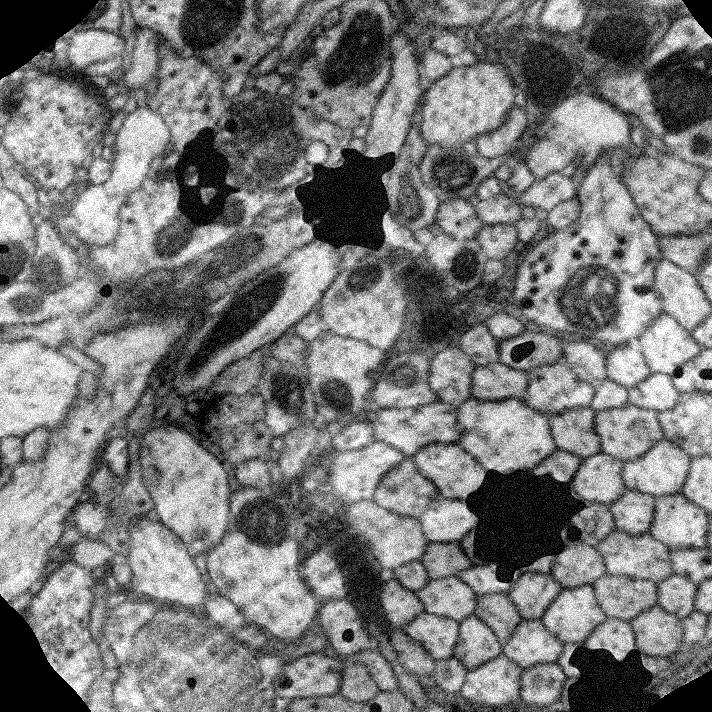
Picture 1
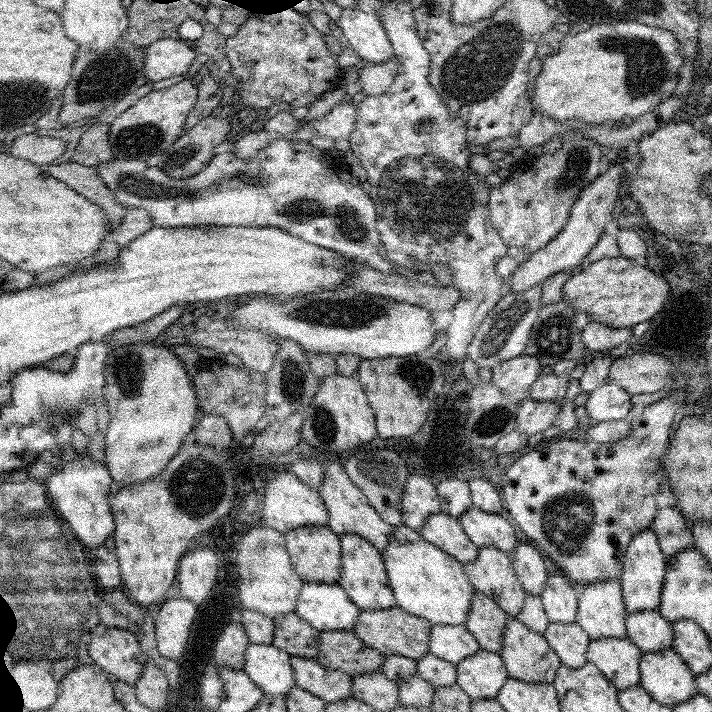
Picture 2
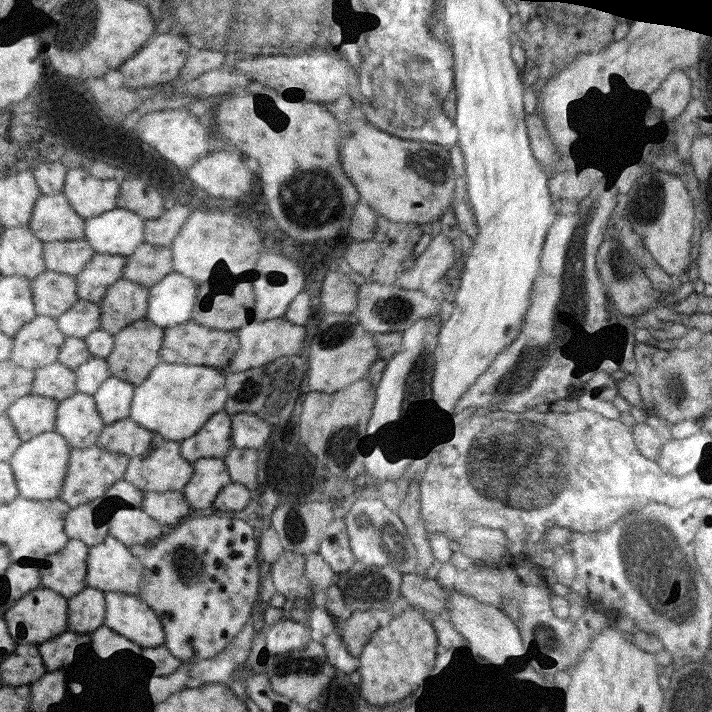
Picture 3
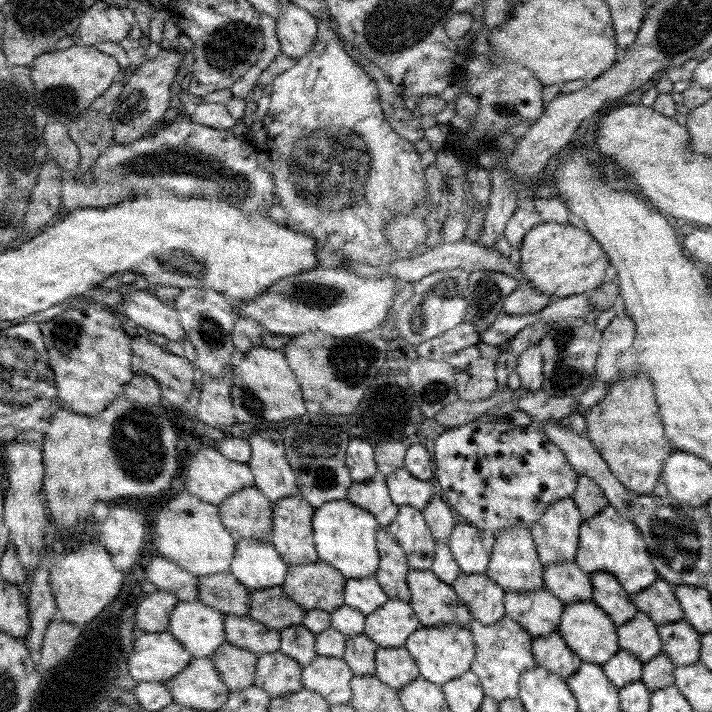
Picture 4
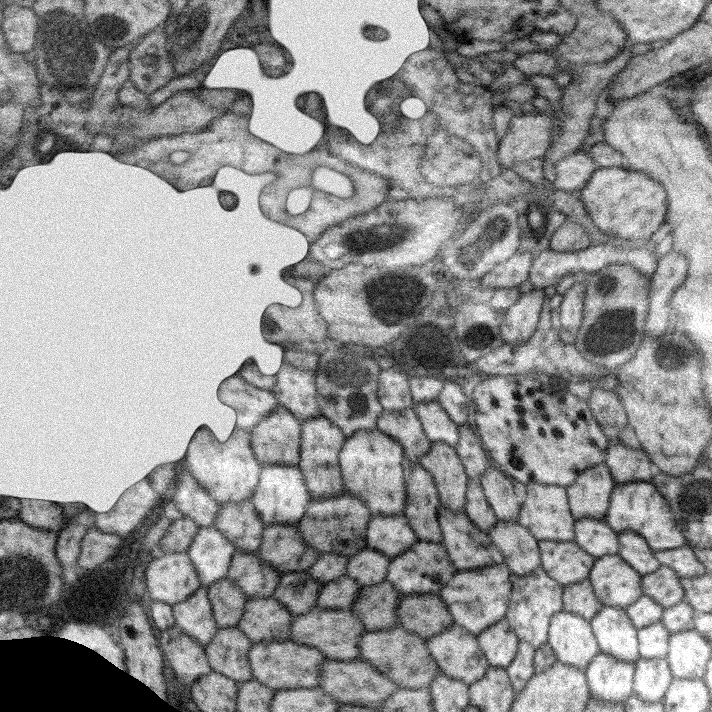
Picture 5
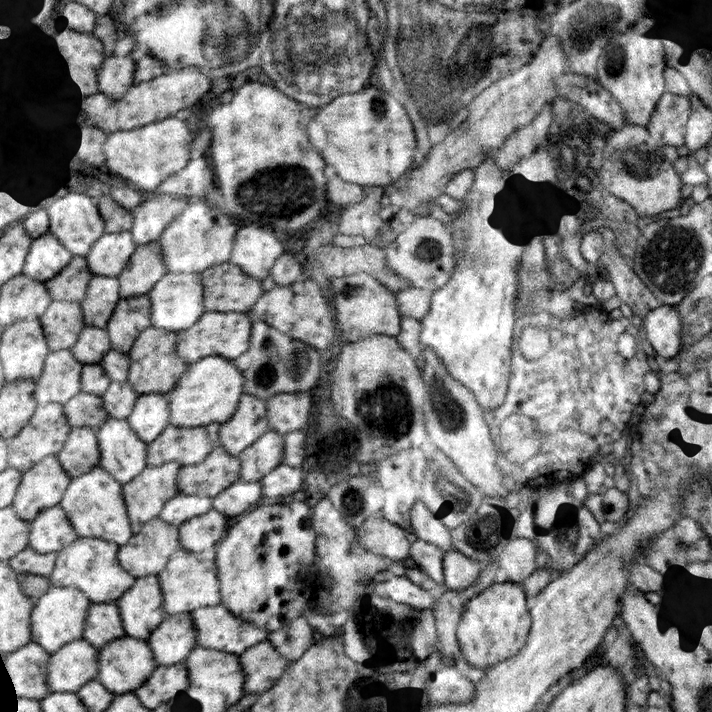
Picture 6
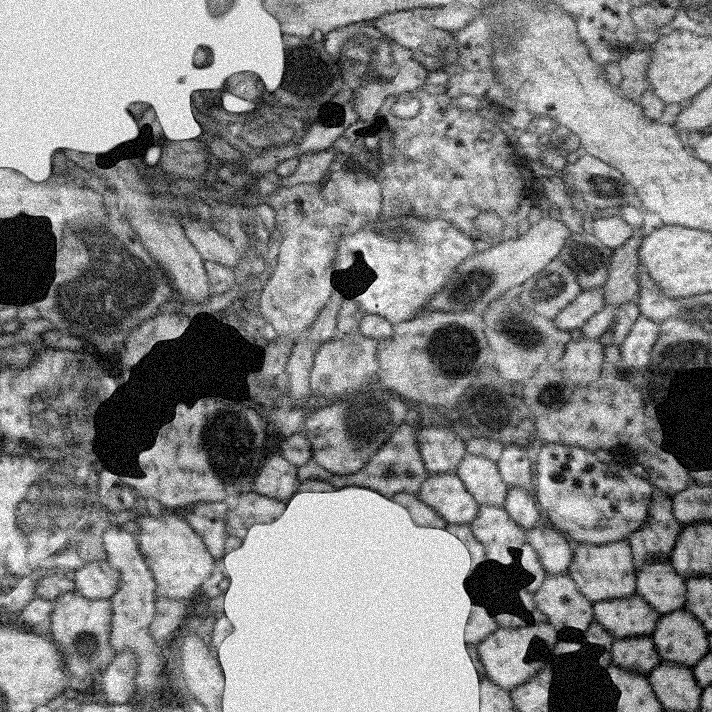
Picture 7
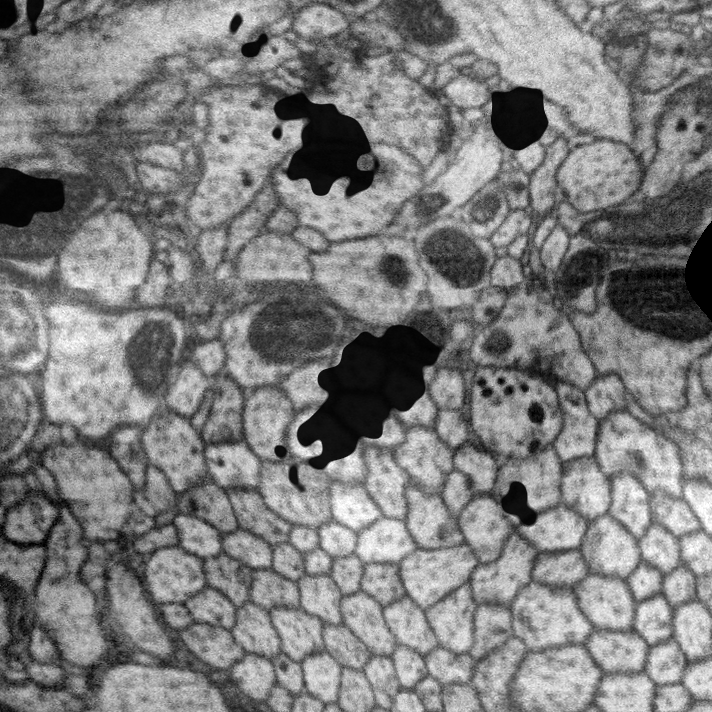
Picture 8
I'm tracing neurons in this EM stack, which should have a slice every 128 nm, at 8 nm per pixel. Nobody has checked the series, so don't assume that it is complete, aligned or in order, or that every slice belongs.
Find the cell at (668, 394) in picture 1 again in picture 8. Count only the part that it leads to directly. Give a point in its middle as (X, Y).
(487, 531)

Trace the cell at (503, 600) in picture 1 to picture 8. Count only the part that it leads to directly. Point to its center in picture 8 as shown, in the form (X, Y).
(233, 578)

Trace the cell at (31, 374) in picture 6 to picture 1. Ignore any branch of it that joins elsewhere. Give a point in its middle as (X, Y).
(576, 614)

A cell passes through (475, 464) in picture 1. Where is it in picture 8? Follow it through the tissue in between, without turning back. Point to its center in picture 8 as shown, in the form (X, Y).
(267, 414)

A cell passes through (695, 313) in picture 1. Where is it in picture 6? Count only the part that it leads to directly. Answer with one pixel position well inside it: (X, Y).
(212, 629)

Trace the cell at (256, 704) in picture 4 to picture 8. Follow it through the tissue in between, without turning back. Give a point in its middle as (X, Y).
(257, 633)

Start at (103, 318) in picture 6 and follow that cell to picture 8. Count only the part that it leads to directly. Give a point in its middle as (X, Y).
(255, 552)

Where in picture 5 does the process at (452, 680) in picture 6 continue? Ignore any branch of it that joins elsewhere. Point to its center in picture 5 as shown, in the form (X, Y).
(671, 270)

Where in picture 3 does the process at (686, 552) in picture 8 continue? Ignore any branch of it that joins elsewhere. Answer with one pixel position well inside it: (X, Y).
(11, 704)

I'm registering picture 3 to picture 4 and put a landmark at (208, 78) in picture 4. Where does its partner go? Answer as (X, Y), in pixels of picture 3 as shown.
(640, 361)

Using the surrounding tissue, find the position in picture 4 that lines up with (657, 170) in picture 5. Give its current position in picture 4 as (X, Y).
(599, 217)

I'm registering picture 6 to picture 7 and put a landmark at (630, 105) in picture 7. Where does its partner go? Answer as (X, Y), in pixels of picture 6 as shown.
(659, 564)

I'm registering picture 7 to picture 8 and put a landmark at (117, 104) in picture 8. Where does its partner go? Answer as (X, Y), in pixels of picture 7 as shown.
(199, 200)

